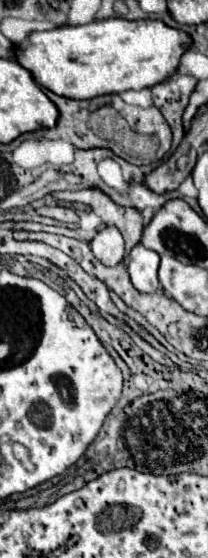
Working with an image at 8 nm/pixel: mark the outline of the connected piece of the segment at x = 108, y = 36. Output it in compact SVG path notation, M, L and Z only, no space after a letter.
M108 18L84 26L62 26L46 32L32 32L16 46L16 60L28 68L34 80L66 98L94 98L100 94L120 94L124 90L152 88L170 78L192 38L162 20Z

